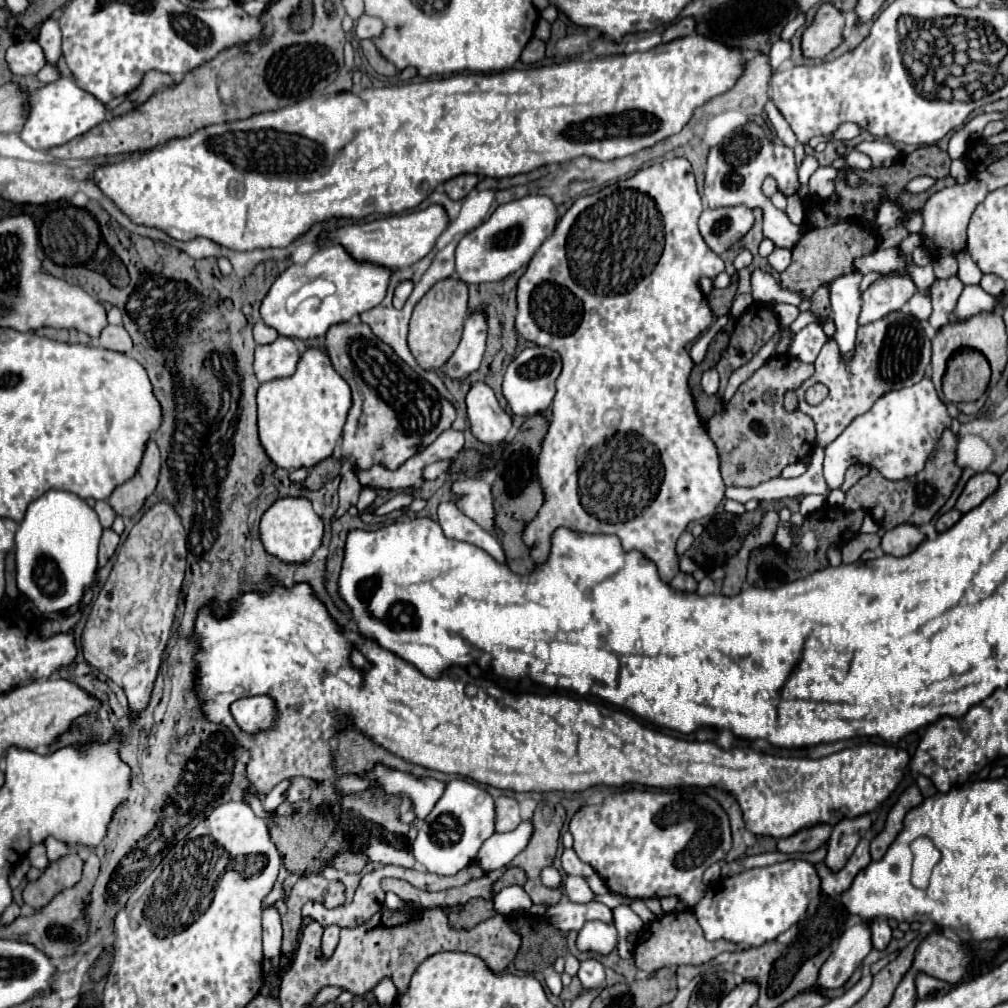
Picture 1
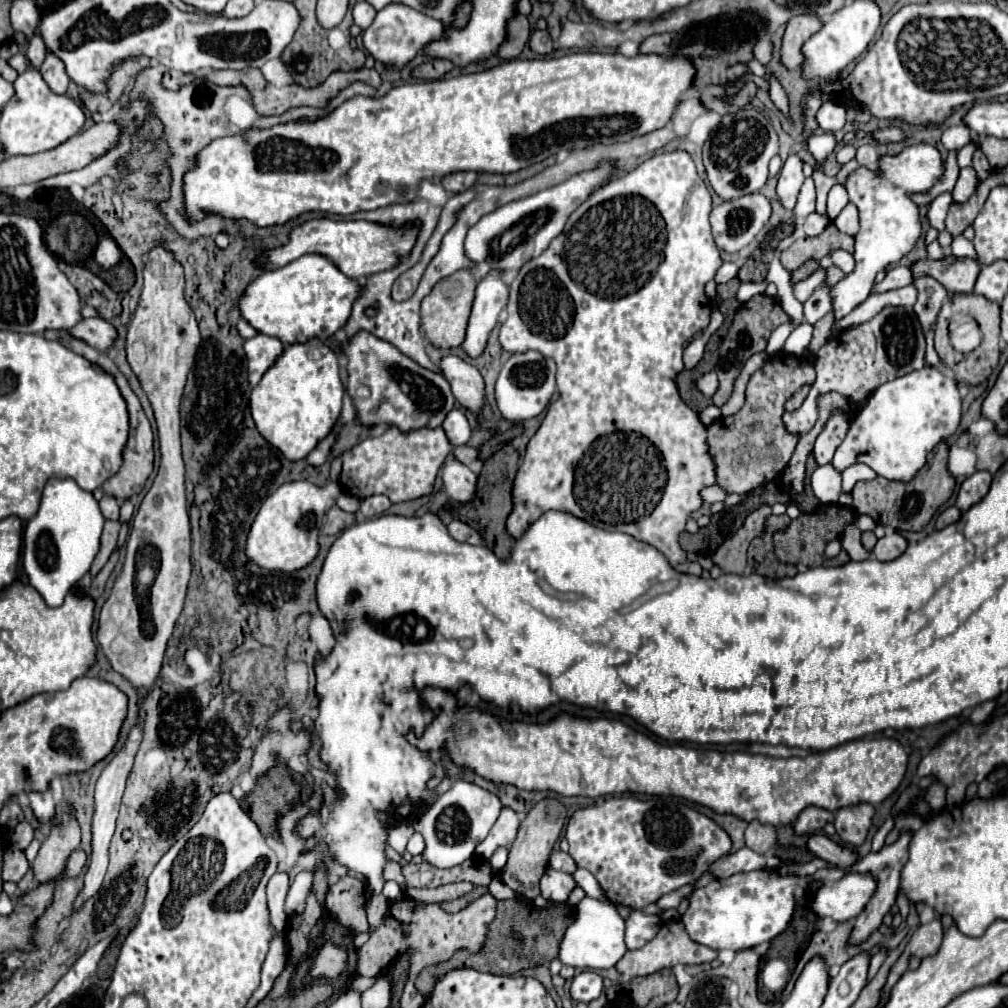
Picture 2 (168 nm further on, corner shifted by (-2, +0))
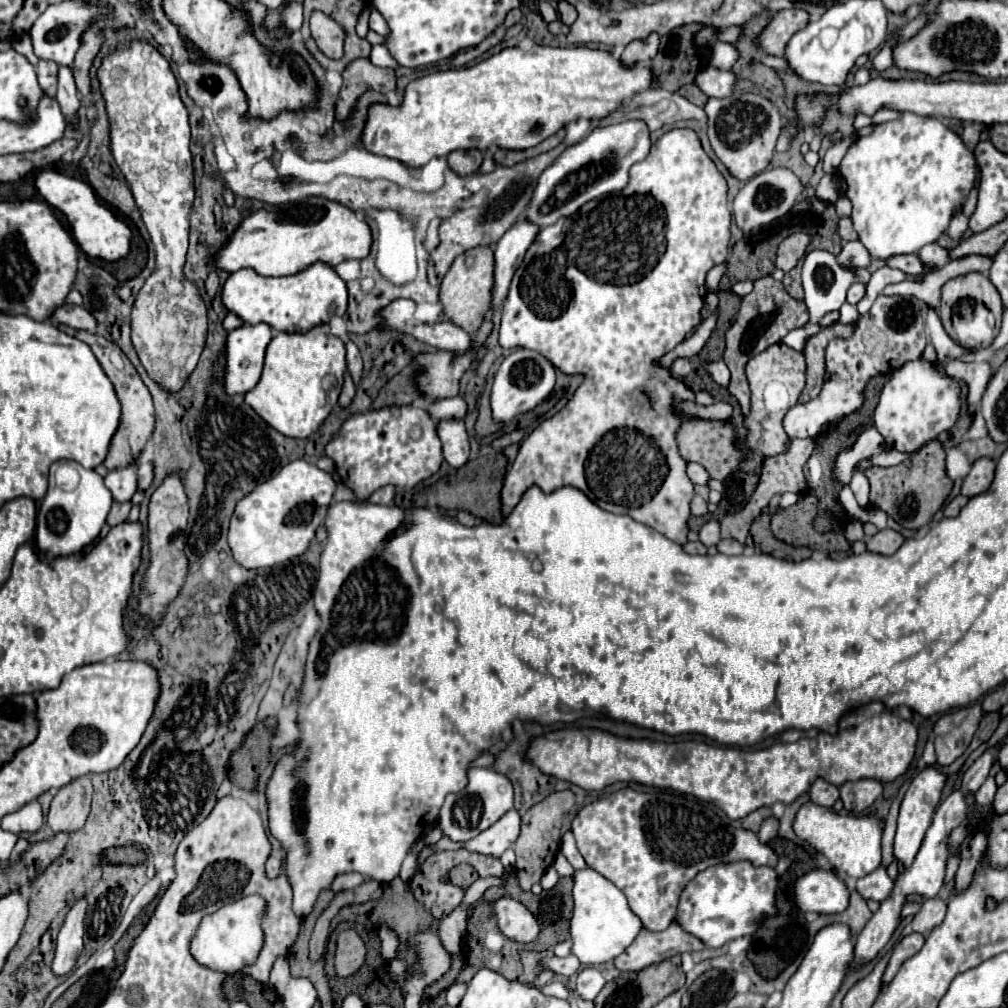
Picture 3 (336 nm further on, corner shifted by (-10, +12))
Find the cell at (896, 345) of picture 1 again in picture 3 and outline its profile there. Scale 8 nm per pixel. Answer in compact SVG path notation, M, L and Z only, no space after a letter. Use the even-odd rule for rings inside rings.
M877 296L871 310L855 322L855 330L853 330L851 338L833 338L829 342L827 352L825 352L825 382L823 382L823 388L821 388L817 398L809 400L805 404L795 404L793 408L787 410L785 420L783 420L785 432L791 438L817 436L819 428L825 422L829 422L833 418L843 418L843 416L855 412L861 406L861 402L863 402L861 392L873 376L881 374L881 370L897 370L905 362L921 358L925 346L927 346L927 334L925 334L925 320L921 316L921 302L913 296Z

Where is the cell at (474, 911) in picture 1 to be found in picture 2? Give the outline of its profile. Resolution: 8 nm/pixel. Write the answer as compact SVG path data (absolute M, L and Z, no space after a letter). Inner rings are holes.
M511 898L511 900L501 900L497 904L497 916L495 920L489 924L489 956L467 956L467 954L455 954L449 962L439 964L439 966L425 966L415 980L415 988L419 990L419 994L423 998L429 998L435 984L443 978L445 972L459 968L461 962L467 968L475 968L479 972L491 972L491 974L503 974L503 976L513 976L519 970L525 968L535 968L543 962L553 960L559 954L559 944L561 938L567 930L567 926L573 922L575 918L575 906L569 906L565 902L547 906L547 908L535 908L535 906L527 906L521 904L519 898ZM513 932L521 932L523 940L517 942L513 938Z

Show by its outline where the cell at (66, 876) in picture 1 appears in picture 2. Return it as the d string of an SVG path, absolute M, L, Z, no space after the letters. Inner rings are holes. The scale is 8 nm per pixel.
M69 812L67 824L51 826L51 834L43 840L33 862L37 882L49 882L65 872L67 856L79 846L79 822Z

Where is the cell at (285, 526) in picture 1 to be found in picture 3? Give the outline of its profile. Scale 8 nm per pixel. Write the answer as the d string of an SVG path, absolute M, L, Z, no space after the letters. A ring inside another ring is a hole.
M295 460L283 466L277 476L257 486L237 504L229 528L229 546L235 560L245 568L265 568L305 554L317 526L325 520L335 488L335 480L315 464Z

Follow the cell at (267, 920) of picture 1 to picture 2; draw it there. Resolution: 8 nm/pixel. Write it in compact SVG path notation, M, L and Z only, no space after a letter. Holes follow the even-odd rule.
M275 872L267 882L267 898L269 898L269 912L273 926L277 930L283 930L287 926L287 914L285 914L285 896L289 888L289 874L287 872Z

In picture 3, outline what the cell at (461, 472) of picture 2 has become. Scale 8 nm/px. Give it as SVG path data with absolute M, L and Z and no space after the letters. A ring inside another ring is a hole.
M441 420L439 438L443 442L443 458L453 466L461 468L469 460L469 436L463 420Z

